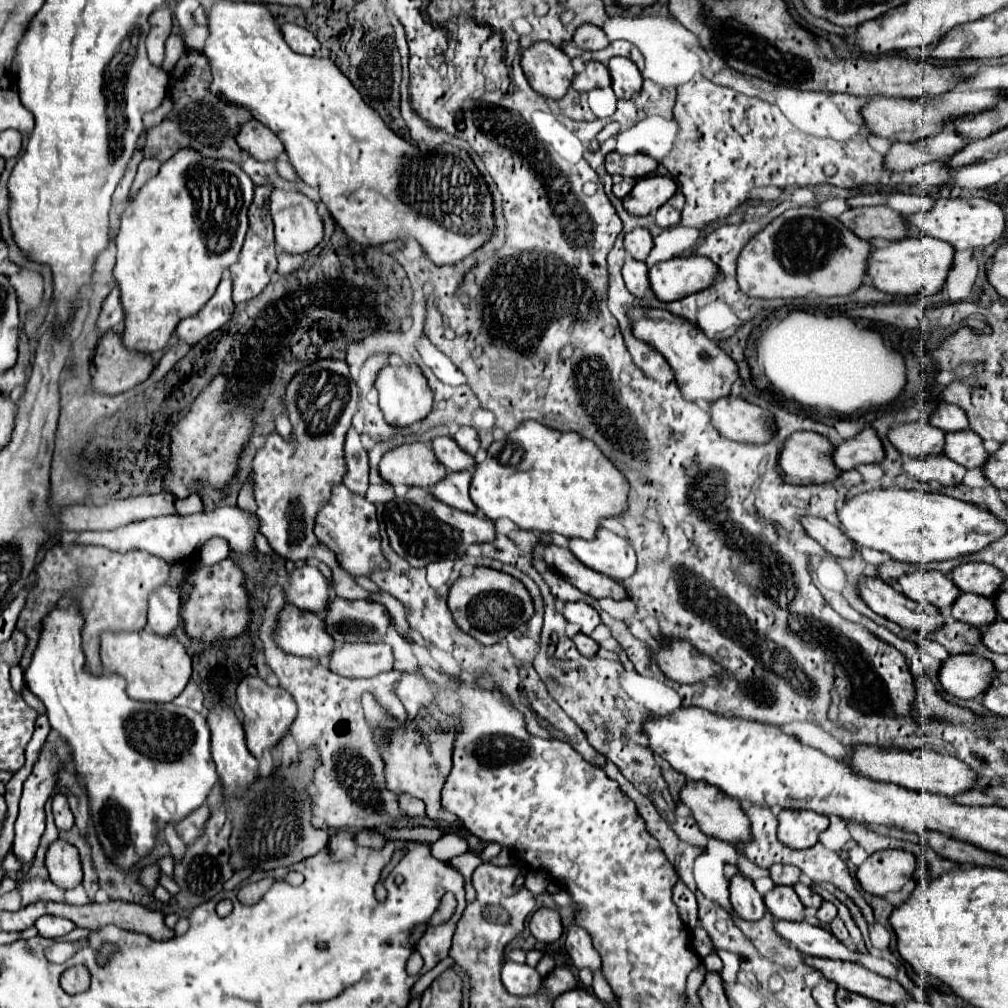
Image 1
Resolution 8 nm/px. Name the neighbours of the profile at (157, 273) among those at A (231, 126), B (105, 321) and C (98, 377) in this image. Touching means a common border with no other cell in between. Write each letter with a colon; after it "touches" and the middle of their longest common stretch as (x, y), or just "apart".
A: touches (202, 156)
B: touches (121, 306)
C: touches (132, 350)

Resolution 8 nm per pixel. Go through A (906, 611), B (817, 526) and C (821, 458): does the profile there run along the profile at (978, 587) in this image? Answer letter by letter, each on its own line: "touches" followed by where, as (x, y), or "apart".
A: apart
B: apart
C: apart

